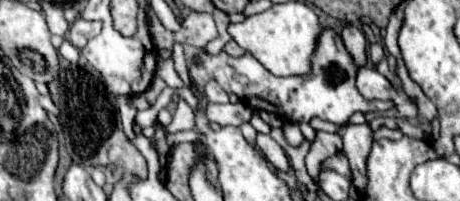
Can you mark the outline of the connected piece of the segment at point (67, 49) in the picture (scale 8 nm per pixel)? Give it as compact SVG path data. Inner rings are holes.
M65 40L59 48L60 55L70 61L75 63L79 59L80 51L76 49L69 41Z

